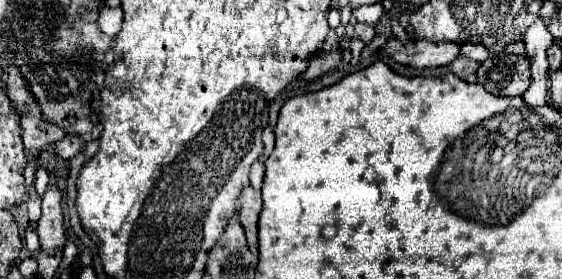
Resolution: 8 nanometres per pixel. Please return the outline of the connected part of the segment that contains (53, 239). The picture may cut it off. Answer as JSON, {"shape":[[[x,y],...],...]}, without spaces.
{"shape":[[[50,174],[50,182],[42,198],[42,216],[38,222],[38,236],[40,236],[42,250],[54,250],[54,246],[64,248],[62,192],[58,188],[58,178],[54,174]]]}

